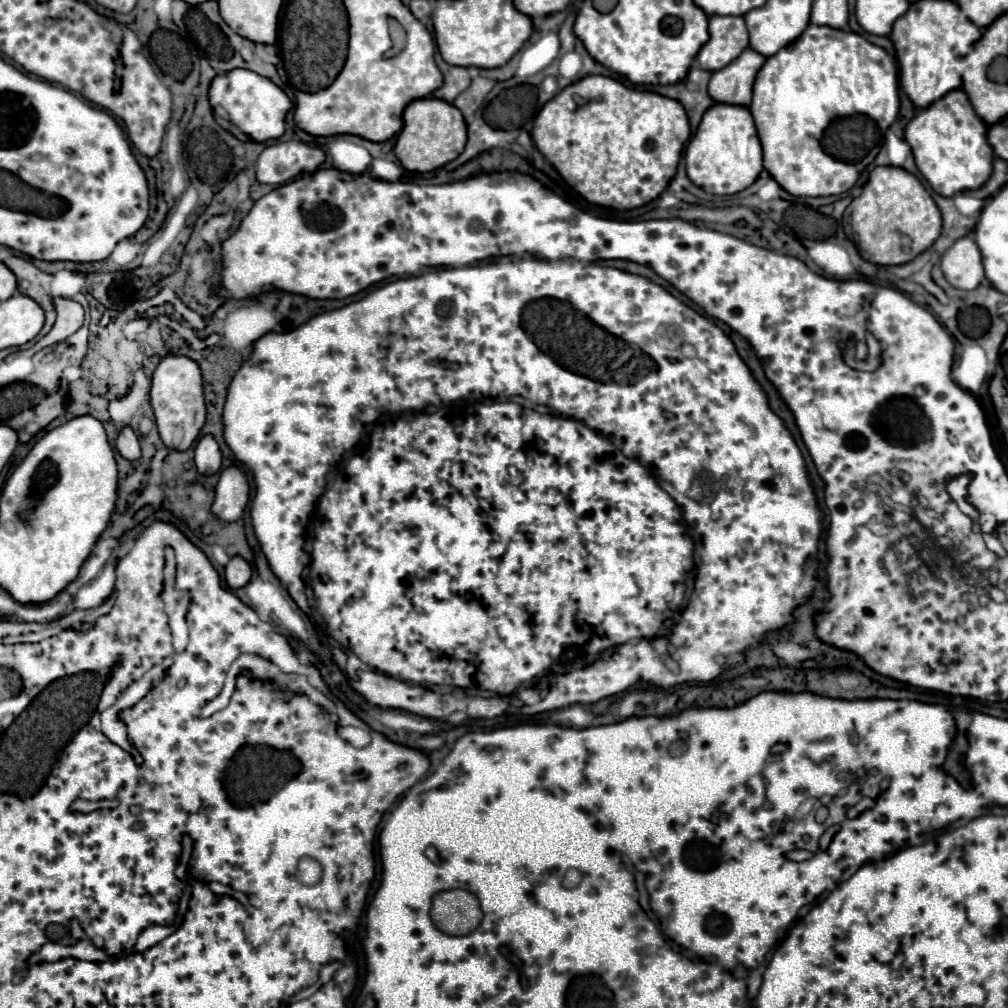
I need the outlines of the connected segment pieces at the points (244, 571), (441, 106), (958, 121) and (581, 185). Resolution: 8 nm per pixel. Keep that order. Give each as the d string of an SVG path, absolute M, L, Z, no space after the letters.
M239 556L231 558L229 564L225 566L225 582L227 582L227 586L231 590L243 588L249 582L249 578L251 578L249 564L243 558L239 558Z
M421 98L411 102L403 114L403 130L397 136L395 154L405 170L411 172L431 172L443 164L455 160L467 142L467 128L463 114L449 102L437 98Z
M961 88L919 110L905 128L905 140L913 150L919 172L941 196L949 198L961 190L977 190L991 176L995 154L987 142L987 124L973 112Z
M585 76L541 108L531 136L561 178L587 202L633 210L655 200L669 186L691 128L677 100L627 88L607 76Z

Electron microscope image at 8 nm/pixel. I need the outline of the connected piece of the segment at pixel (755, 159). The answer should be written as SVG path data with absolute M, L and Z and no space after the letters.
M713 104L705 114L703 120L685 150L685 164L687 176L707 194L737 194L749 188L759 172L763 170L763 154L761 144L757 138L757 130L753 124L753 116L745 106L733 104Z

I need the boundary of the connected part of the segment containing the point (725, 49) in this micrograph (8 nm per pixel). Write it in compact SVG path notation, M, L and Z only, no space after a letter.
M711 16L709 42L697 54L703 70L715 72L733 62L749 46L749 34L741 16Z

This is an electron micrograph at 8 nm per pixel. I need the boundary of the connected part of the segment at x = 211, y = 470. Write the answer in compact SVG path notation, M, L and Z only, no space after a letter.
M203 436L195 446L195 466L199 474L213 476L221 468L221 450L213 436Z

